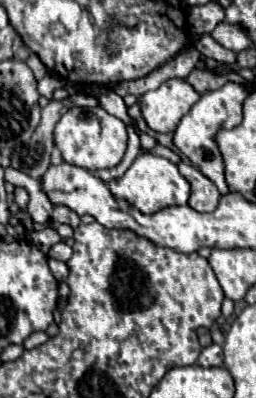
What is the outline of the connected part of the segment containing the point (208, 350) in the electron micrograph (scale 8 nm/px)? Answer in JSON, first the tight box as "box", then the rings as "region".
{"box":[198,344,224,368],"region":[[[210,344],[202,350],[200,358],[198,358],[198,364],[204,366],[204,368],[210,368],[210,366],[222,366],[224,360],[222,360],[222,348],[218,344]]]}

